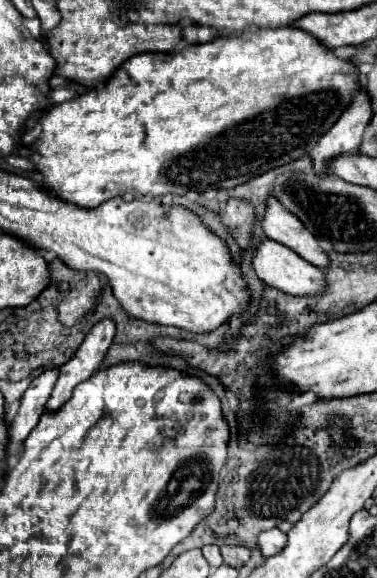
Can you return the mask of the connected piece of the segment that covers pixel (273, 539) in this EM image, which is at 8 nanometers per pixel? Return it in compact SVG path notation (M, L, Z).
M271 528L271 530L265 530L259 534L259 550L265 558L271 558L275 554L281 552L283 544L287 542L287 534L281 532L279 528Z

